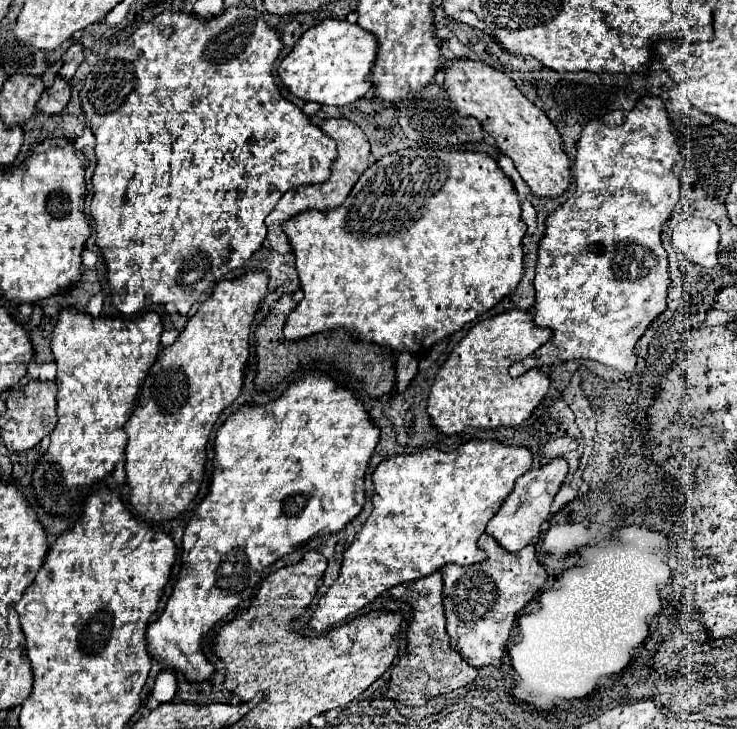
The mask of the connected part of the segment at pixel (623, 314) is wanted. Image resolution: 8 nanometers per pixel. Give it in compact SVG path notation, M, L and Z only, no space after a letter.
M645 96L629 112L611 112L591 120L577 142L575 192L547 218L547 232L539 244L535 276L535 324L553 330L553 338L533 356L513 364L509 374L521 376L537 366L553 366L565 360L597 360L621 372L633 372L637 364L635 344L647 326L667 308L669 264L661 244L661 228L679 200L685 158L671 132L671 122L661 99Z

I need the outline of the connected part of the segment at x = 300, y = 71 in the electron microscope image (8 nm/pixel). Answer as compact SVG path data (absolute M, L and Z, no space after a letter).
M323 20L309 28L279 66L279 78L297 98L327 106L345 106L371 90L371 68L377 58L377 38L347 20Z

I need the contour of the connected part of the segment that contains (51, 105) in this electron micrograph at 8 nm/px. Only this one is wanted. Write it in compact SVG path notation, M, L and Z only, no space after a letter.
M57 76L53 86L47 88L43 92L41 100L37 102L37 110L43 112L43 114L49 114L49 116L51 114L59 114L67 106L69 98L71 98L71 86L69 86L69 82L63 80L61 76Z

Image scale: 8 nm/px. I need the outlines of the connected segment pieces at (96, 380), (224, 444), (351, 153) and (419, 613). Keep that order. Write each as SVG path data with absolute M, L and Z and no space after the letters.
M65 308L59 314L57 326L53 330L51 352L57 364L57 426L51 432L51 446L43 454L37 470L33 474L33 490L43 510L53 514L71 512L69 492L81 492L91 488L95 482L111 474L115 464L125 458L127 434L123 430L140 388L145 382L149 368L159 354L159 338L163 326L157 312L145 312L131 318L93 318L77 308Z
M318 370L310 371L299 378L297 384L289 386L289 390L285 394L281 394L277 400L265 404L265 406L243 406L239 410L235 410L233 414L227 416L227 420L223 422L223 426L217 430L217 438L215 438L215 458L213 464L217 464L213 480L211 480L211 488L207 498L199 504L193 520L187 524L185 534L183 534L183 554L181 560L183 562L183 572L181 578L177 580L173 594L165 606L165 612L149 624L147 628L147 644L149 644L149 654L153 658L157 658L161 664L165 664L167 668L175 668L179 670L187 680L209 680L213 676L213 664L205 658L205 654L201 652L201 642L205 638L205 634L225 616L229 616L245 598L247 594L251 596L251 592L255 594L255 588L261 580L261 572L271 566L275 560L279 560L281 556L293 552L297 546L303 546L307 540L315 538L315 536L323 536L323 534L331 534L331 532L339 532L345 528L347 522L351 522L363 508L365 504L365 492L363 492L363 476L365 476L365 468L371 460L373 448L379 442L379 428L373 424L373 420L369 418L369 412L365 408L365 404L361 400L355 400L355 394L347 388L337 386L335 380L331 380L327 374L321 374Z
M331 118L331 120L325 120L321 130L331 136L335 142L337 142L337 150L339 150L339 158L333 162L331 166L331 176L329 180L325 180L323 184L311 184L311 186L299 186L295 190L289 190L283 194L283 198L277 202L277 206L271 210L271 214L267 216L265 224L267 224L267 242L269 246L275 250L275 252L289 252L289 246L281 246L281 224L285 220L289 220L289 216L295 216L295 212L303 212L303 210L311 210L311 208L317 208L317 210L327 210L327 208L333 208L333 206L339 206L343 204L343 200L349 196L351 188L355 186L355 182L359 180L359 176L367 170L369 166L369 140L367 136L363 134L363 130L355 124L355 122L349 122L345 118Z
M435 572L425 580L415 580L413 584L401 584L387 592L395 600L411 604L413 610L407 628L407 648L391 670L395 674L395 684L389 682L389 688L395 686L395 700L401 704L409 704L409 702L427 704L427 700L447 692L455 692L477 678L477 668L467 666L463 656L455 652L447 642L441 588L443 588L443 576L441 572Z

